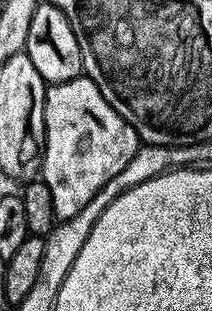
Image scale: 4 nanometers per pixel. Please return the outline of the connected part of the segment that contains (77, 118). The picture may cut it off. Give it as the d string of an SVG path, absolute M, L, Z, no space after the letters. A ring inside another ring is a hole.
M80 76L76 79L68 79L64 83L50 85L46 91L44 99L44 127L46 128L46 141L42 144L42 167L40 170L40 180L48 183L48 191L52 191L52 211L58 221L72 219L84 207L88 207L88 199L112 179L112 175L117 175L119 171L124 171L128 167L128 162L132 160L132 155L136 155L140 144L138 132L117 113L100 95L100 87L92 83L88 76Z

